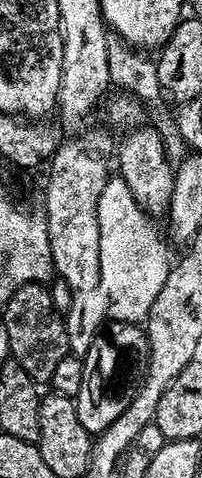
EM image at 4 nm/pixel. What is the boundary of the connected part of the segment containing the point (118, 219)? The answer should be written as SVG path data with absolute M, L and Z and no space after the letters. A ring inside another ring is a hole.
M119 177L109 178L108 183L105 184L102 189L102 195L98 197L98 229L100 230L101 235L101 259L112 259L112 288L110 289L110 283L105 285L104 290L107 291L108 297L114 297L114 295L118 295L118 293L140 293L146 301L148 301L149 305L154 305L154 301L152 300L152 291L162 290L162 285L166 285L166 277L168 276L168 268L170 266L170 258L168 259L168 247L169 244L166 242L164 244L164 239L160 236L160 231L156 228L157 221L151 214L148 214L147 211L144 211L142 207L140 207L138 201L135 200L134 195L130 191L130 189L126 185L126 181Z

